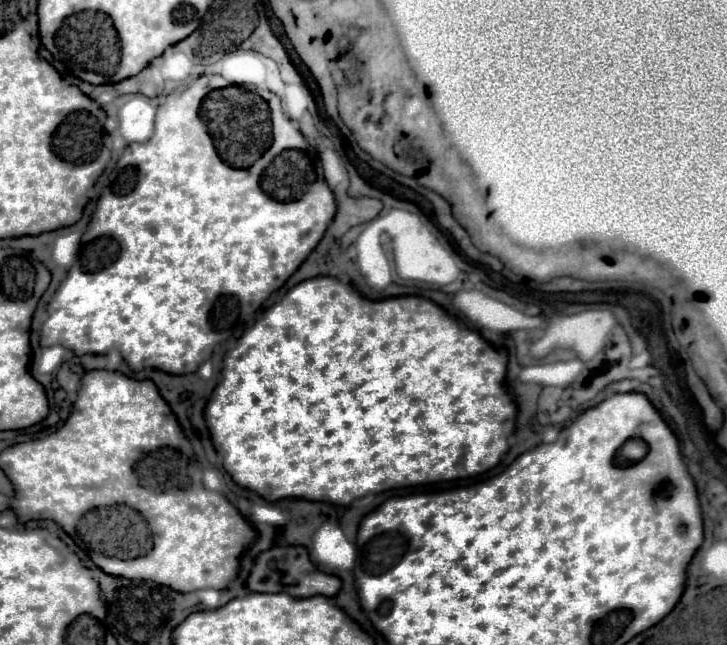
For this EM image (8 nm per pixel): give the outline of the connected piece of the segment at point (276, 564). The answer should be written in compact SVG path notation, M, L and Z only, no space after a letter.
M272 546L260 552L246 580L246 588L252 592L286 592L294 598L306 596L328 596L332 598L340 590L340 580L336 576L320 572L308 558L304 546Z

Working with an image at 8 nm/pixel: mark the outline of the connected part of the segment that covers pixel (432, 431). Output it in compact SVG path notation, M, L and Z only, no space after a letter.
M330 276L310 278L296 284L278 304L268 308L264 316L238 340L238 346L224 356L222 382L214 388L204 408L204 420L210 440L224 458L224 470L232 480L246 490L258 492L268 502L282 498L304 498L312 502L334 502L348 506L352 500L370 492L384 492L416 484L448 482L470 478L492 470L508 450L508 436L514 430L514 400L506 392L506 352L494 350L478 332L464 330L456 320L430 300L416 296L398 296L388 300L364 300L350 284Z

